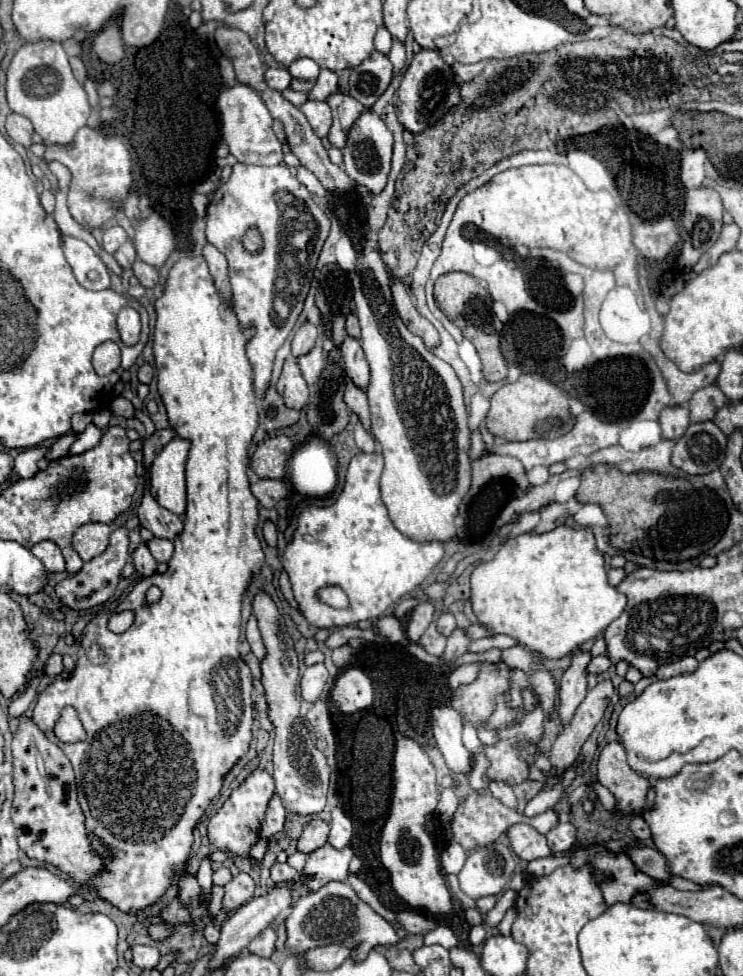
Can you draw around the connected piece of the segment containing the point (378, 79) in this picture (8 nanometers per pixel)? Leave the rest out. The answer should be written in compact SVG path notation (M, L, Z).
M373 51L359 67L351 69L349 95L365 107L371 107L379 95L389 87L393 77L393 65L381 51Z

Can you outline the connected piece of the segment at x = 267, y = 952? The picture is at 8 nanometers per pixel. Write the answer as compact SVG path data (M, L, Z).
M267 927L263 933L259 933L251 943L249 943L249 951L261 957L271 957L271 953L275 951L275 943L277 943L277 933L273 927Z

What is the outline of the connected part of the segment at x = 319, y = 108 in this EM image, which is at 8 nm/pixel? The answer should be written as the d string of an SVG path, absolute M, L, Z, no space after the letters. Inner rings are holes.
M305 101L301 107L301 113L311 123L317 137L327 137L331 127L331 109L325 101Z

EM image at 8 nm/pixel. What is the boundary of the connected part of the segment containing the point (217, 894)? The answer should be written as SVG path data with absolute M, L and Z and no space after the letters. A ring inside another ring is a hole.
M213 887L211 901L209 901L209 917L215 917L221 911L221 907L223 907L223 895L225 895L223 887Z

